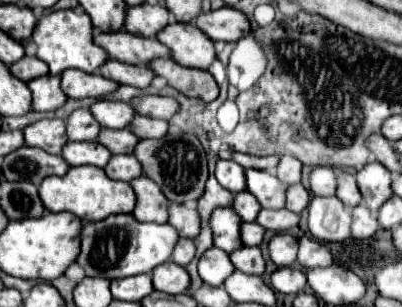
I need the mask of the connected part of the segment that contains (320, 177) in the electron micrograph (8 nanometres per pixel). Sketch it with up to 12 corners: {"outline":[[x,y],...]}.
{"outline":[[313,167],[313,195],[335,195],[335,171]]}

